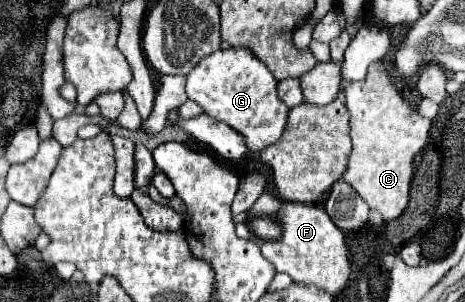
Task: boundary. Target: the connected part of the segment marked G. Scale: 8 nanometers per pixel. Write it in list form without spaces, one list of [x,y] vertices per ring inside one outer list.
[[[229,47],[203,57],[187,75],[187,97],[203,107],[203,113],[227,123],[241,133],[249,149],[265,149],[275,143],[287,121],[289,109],[279,101],[277,79],[251,49]]]

